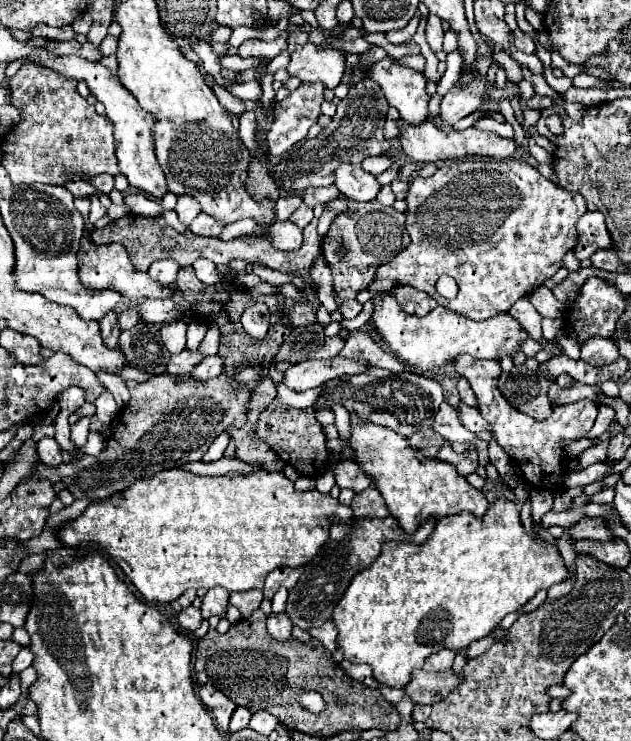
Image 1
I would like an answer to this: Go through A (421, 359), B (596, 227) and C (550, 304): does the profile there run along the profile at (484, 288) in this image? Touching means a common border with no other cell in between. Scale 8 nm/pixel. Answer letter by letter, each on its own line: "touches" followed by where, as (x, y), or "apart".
A: touches (469, 316)
B: touches (577, 230)
C: touches (534, 290)

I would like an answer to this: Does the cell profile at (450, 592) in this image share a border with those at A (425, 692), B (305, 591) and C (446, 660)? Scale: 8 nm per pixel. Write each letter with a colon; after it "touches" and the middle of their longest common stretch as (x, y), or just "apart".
A: touches (410, 675)
B: touches (376, 558)
C: touches (437, 652)

